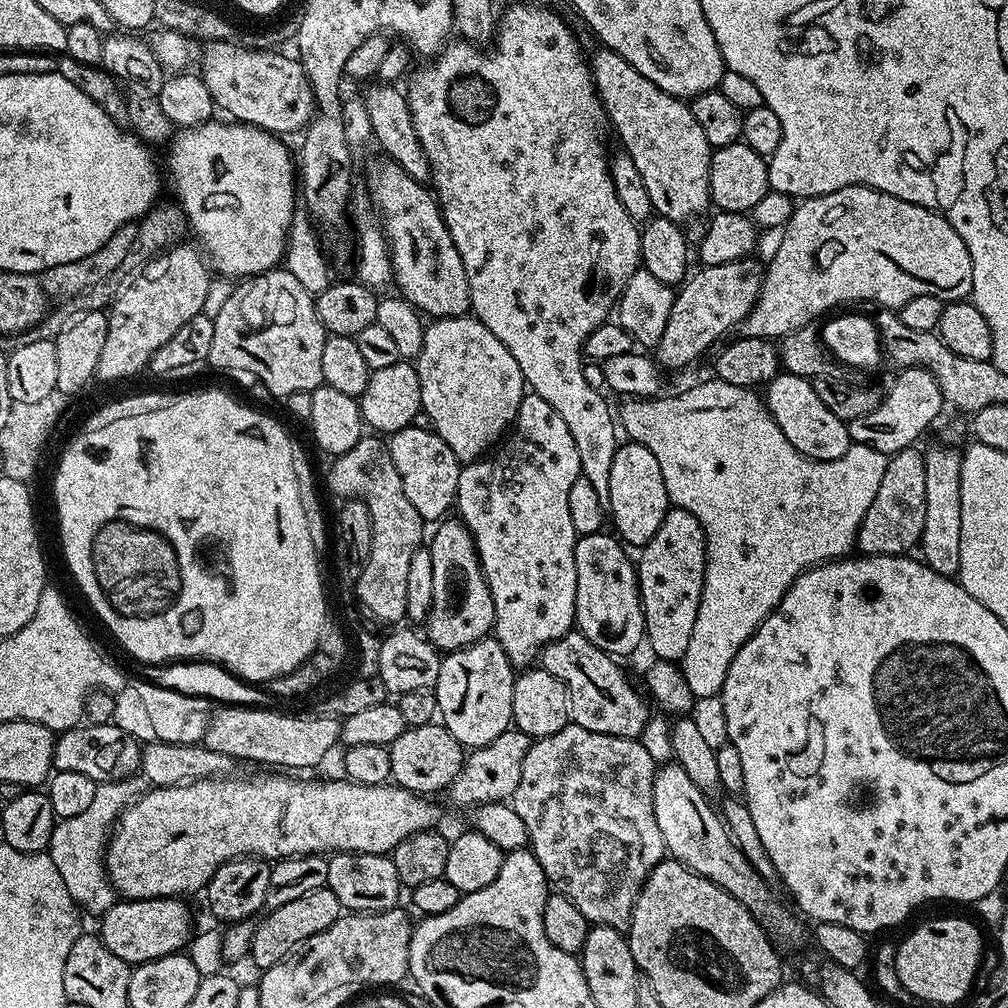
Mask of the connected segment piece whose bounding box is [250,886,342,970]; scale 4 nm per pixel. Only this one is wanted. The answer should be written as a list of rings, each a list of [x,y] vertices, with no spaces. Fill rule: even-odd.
[[[327,886],[310,890],[310,894],[302,894],[302,898],[294,898],[294,902],[286,902],[286,906],[268,908],[256,924],[250,960],[253,960],[260,970],[275,968],[280,961],[292,955],[301,944],[314,938],[314,934],[322,934],[322,930],[334,926],[340,915],[342,909],[338,898],[334,895],[334,890],[330,890]]]

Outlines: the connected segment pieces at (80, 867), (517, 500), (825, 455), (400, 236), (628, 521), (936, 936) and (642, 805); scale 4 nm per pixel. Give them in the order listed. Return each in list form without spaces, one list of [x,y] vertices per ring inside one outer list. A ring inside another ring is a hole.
[[[143,774],[105,784],[97,783],[90,807],[82,814],[74,814],[74,818],[63,821],[62,826],[52,831],[46,854],[52,859],[54,866],[58,866],[58,874],[62,874],[62,883],[66,885],[66,890],[70,890],[70,898],[85,913],[103,914],[117,903],[118,893],[109,884],[108,870],[104,867],[108,838],[125,808],[144,795],[149,787],[150,781]]]
[[[531,394],[522,398],[507,439],[487,458],[473,460],[461,467],[454,508],[460,511],[459,519],[476,540],[476,552],[480,555],[480,565],[494,602],[494,638],[502,650],[506,650],[506,658],[513,669],[527,669],[550,642],[573,631],[578,586],[574,546],[578,537],[574,522],[570,522],[568,495],[570,486],[574,486],[579,476],[578,449],[566,421],[554,411],[550,402],[546,402],[546,398]]]
[[[781,371],[769,380],[762,392],[762,399],[767,404],[774,422],[782,434],[786,434],[786,442],[794,446],[802,455],[812,460],[837,460],[846,454],[852,443],[848,437],[848,426],[822,403],[822,398],[814,394],[814,386],[807,376],[795,376],[792,372]]]
[[[389,158],[382,160],[368,172],[368,192],[388,243],[394,284],[423,315],[435,319],[467,315],[471,311],[469,279],[445,226],[439,201],[425,183],[408,175],[398,163]]]
[[[635,442],[621,443],[614,454],[614,466],[610,466],[610,506],[607,509],[610,524],[616,527],[615,535],[625,545],[633,544],[633,549],[643,548],[654,534],[658,534],[658,526],[662,526],[662,518],[669,507],[666,482],[662,482],[658,458],[654,458],[646,446]]]
[[[960,916],[928,920],[896,944],[896,968],[912,998],[928,1004],[956,1004],[971,990],[980,968],[980,932]]]
[[[570,722],[565,728],[558,730],[558,734],[541,736],[535,742],[529,743],[528,753],[522,762],[522,770],[518,778],[518,790],[514,790],[510,801],[518,818],[522,818],[523,824],[526,825],[530,851],[538,858],[549,885],[559,895],[570,898],[570,902],[574,902],[574,906],[582,910],[582,914],[592,926],[601,924],[621,930],[627,929],[641,886],[648,881],[648,875],[652,873],[654,866],[658,866],[666,856],[666,849],[662,842],[662,830],[658,830],[658,818],[654,818],[654,778],[658,760],[655,760],[640,743],[639,739],[627,740],[621,736],[598,734],[594,730],[586,730]]]

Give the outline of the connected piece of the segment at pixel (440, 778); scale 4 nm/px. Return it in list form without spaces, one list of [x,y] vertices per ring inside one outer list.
[[[433,722],[417,728],[405,728],[404,733],[388,748],[391,779],[399,787],[413,794],[443,793],[458,778],[464,765],[464,745],[444,728],[443,723]]]

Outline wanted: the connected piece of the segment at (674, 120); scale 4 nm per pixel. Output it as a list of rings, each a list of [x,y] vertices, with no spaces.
[[[597,47],[596,53],[591,53],[590,63],[592,65],[592,80],[596,84],[596,93],[600,96],[600,101],[604,107],[604,114],[609,125],[616,127],[616,136],[620,139],[619,147],[623,151],[630,154],[630,158],[634,158],[634,166],[638,166],[638,174],[642,174],[642,182],[646,182],[646,194],[650,194],[650,202],[652,203],[652,211],[657,216],[664,216],[667,220],[677,222],[685,222],[691,216],[696,216],[699,212],[704,212],[710,208],[712,204],[712,195],[710,194],[710,162],[712,161],[713,148],[710,142],[706,142],[706,134],[702,134],[702,126],[698,126],[698,122],[694,118],[691,107],[681,97],[666,94],[666,90],[662,90],[658,86],[654,86],[654,82],[650,82],[650,78],[642,78],[642,74],[638,74],[638,70],[634,70],[634,66],[630,66],[630,62],[626,62],[617,52],[612,52],[609,48]]]

